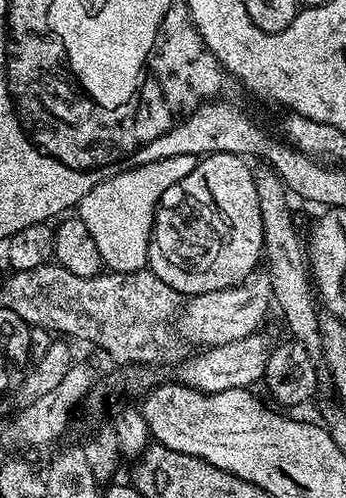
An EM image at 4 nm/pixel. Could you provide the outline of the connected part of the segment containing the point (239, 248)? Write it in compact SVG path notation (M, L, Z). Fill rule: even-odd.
M237 153L205 154L192 175L182 181L182 198L175 205L167 204L155 212L154 230L150 233L148 268L179 295L230 289L253 277L259 268L264 257L264 222L257 198L256 173L250 170L249 163L245 156Z

